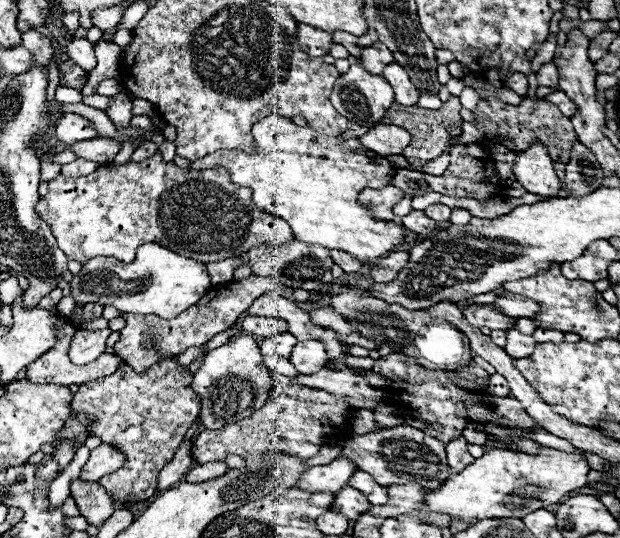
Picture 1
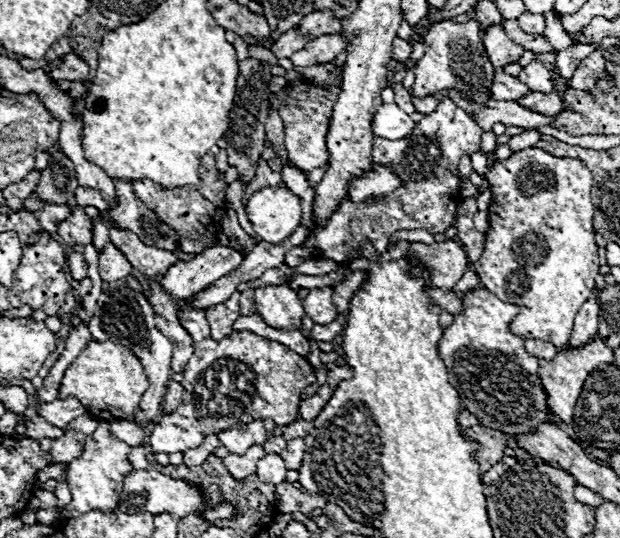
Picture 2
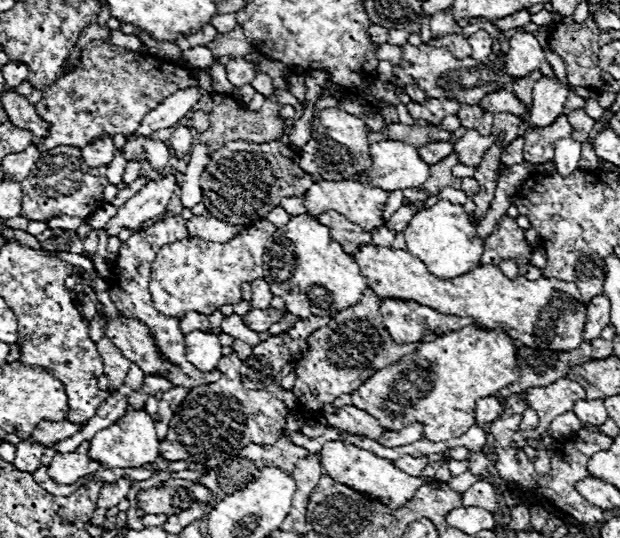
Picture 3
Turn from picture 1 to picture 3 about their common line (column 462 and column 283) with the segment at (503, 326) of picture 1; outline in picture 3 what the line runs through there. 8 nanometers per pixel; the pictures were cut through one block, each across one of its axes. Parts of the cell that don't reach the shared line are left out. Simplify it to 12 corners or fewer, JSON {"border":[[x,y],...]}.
{"border":[[250,310],[244,324],[254,332],[266,332],[280,322],[284,310]]}

